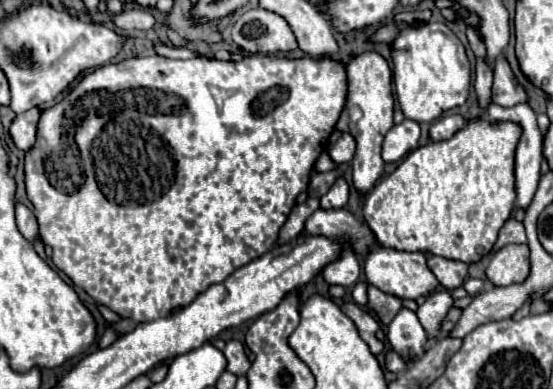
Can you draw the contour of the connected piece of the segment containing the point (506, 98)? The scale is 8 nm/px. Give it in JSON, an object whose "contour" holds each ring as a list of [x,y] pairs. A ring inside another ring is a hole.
{"contour":[[[499,57],[495,61],[495,79],[493,79],[493,103],[501,107],[511,107],[515,103],[527,101],[527,95],[521,87],[521,83],[511,75],[509,63],[505,57]]]}

